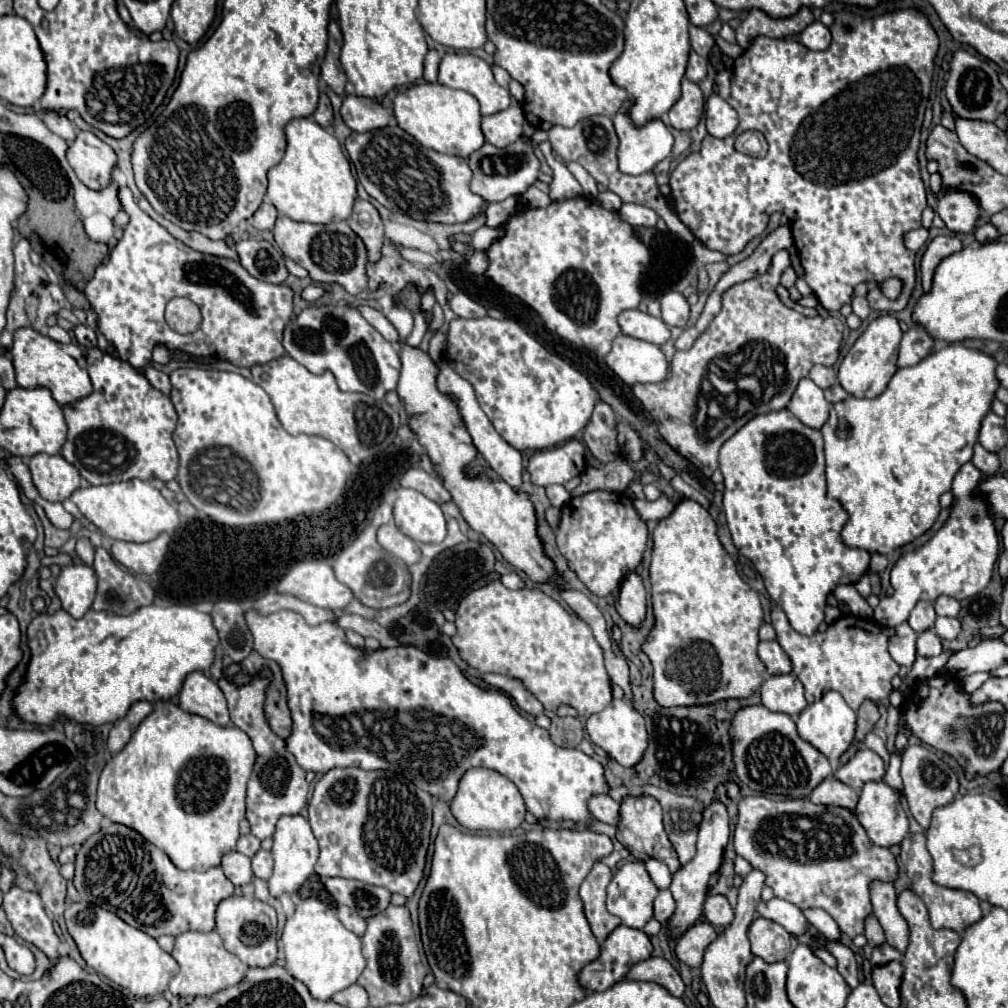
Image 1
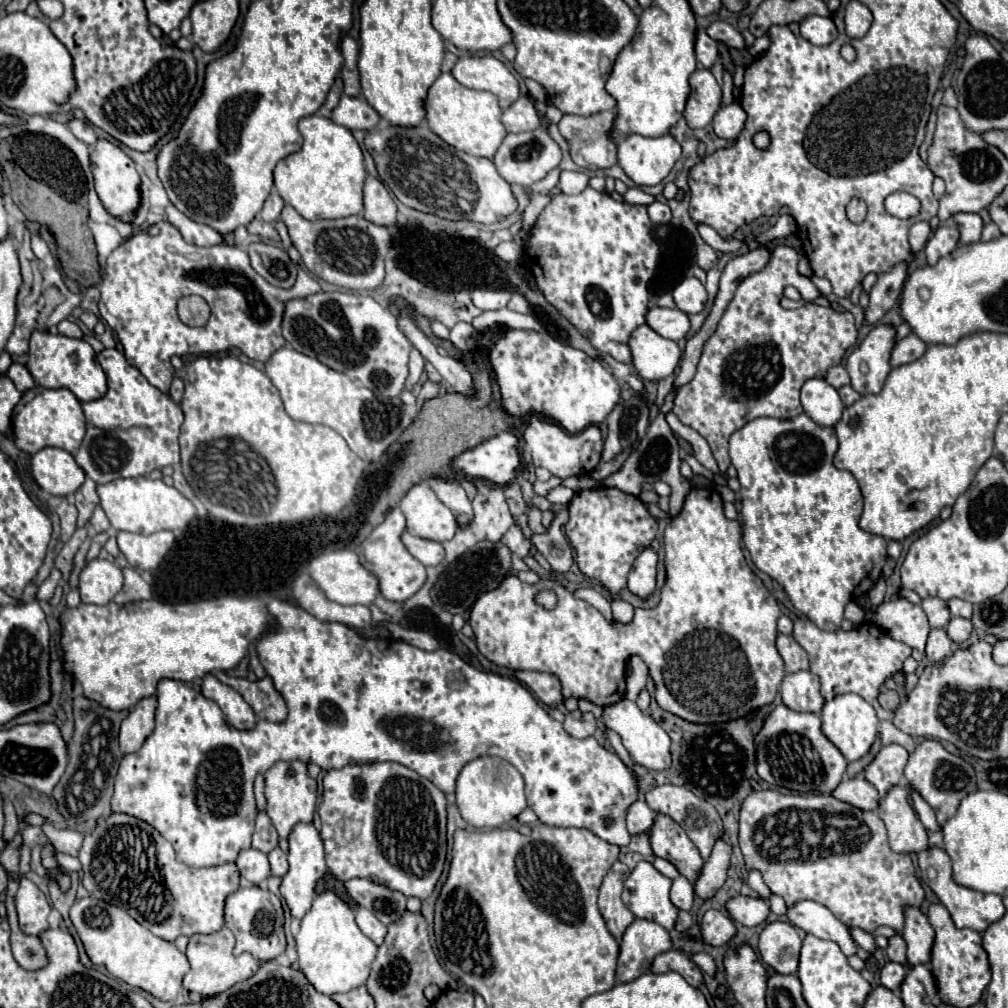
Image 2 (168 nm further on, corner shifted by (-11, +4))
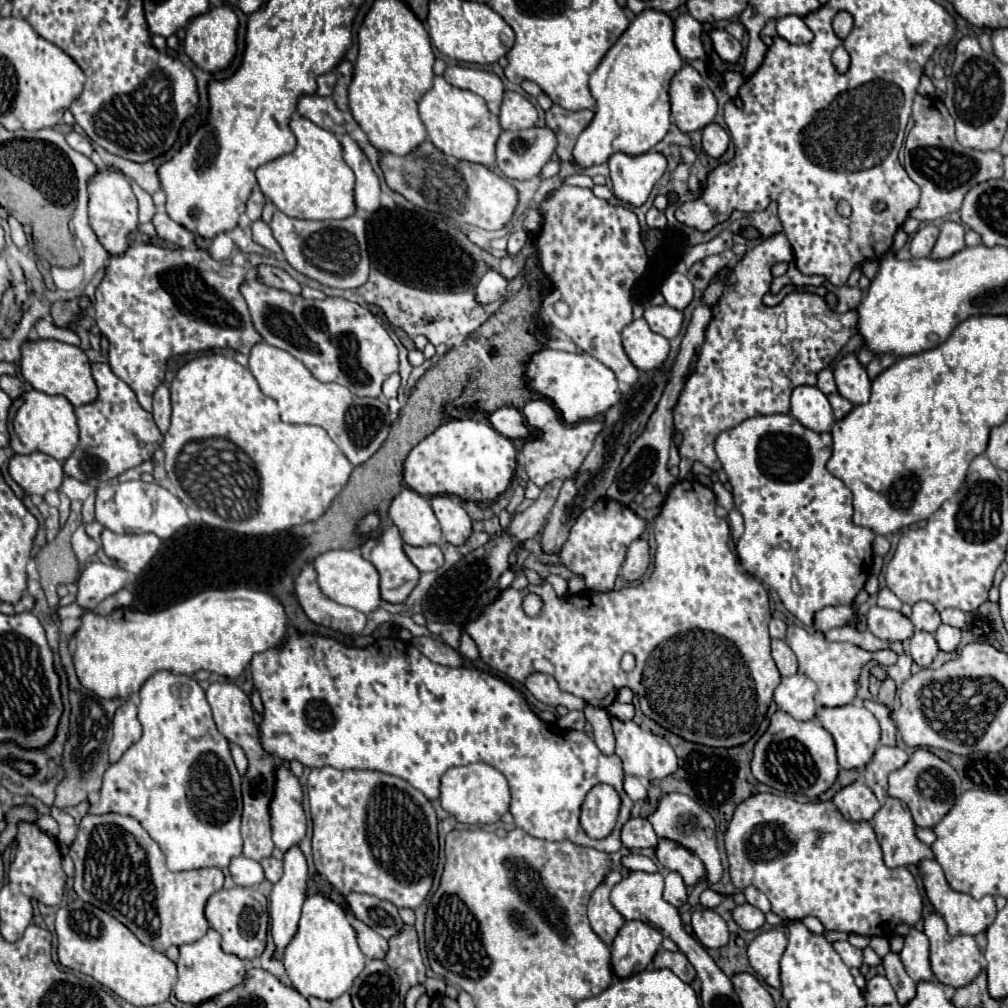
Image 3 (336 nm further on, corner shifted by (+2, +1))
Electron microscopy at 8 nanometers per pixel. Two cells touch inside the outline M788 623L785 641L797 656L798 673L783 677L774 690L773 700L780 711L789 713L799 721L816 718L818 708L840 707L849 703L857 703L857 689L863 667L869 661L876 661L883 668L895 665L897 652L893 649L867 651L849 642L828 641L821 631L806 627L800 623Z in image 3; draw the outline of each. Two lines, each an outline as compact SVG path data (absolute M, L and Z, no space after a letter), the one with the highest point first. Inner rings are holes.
M788 623L785 641L797 656L798 673L812 679L817 686L816 704L823 707L840 707L849 703L857 703L857 689L863 667L869 661L876 661L883 668L895 665L897 652L893 649L867 651L849 642L828 641L821 631L813 627L806 627L800 623Z
M802 673L783 677L774 690L773 700L780 711L789 713L799 721L816 718L818 704L816 704L817 686L812 679Z

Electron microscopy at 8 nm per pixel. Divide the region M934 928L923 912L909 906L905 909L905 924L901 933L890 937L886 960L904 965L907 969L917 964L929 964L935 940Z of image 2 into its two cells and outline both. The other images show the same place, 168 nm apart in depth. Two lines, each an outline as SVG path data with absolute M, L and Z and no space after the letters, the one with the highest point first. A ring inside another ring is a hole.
M911 906L905 909L905 924L900 935L907 944L907 960L911 966L930 963L936 934L920 909Z
M900 934L890 937L888 949L884 951L886 960L897 962L904 965L907 969L910 969L911 964L907 960L907 944L905 944L904 938Z

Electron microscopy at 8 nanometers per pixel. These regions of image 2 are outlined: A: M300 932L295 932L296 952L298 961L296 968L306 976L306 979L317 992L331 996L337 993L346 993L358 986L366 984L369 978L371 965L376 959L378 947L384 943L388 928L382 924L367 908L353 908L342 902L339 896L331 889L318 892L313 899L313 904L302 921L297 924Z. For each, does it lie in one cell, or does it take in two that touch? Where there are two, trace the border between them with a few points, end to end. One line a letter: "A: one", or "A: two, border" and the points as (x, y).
A: two, border (354, 908), (354, 919), (357, 926), (378, 946)

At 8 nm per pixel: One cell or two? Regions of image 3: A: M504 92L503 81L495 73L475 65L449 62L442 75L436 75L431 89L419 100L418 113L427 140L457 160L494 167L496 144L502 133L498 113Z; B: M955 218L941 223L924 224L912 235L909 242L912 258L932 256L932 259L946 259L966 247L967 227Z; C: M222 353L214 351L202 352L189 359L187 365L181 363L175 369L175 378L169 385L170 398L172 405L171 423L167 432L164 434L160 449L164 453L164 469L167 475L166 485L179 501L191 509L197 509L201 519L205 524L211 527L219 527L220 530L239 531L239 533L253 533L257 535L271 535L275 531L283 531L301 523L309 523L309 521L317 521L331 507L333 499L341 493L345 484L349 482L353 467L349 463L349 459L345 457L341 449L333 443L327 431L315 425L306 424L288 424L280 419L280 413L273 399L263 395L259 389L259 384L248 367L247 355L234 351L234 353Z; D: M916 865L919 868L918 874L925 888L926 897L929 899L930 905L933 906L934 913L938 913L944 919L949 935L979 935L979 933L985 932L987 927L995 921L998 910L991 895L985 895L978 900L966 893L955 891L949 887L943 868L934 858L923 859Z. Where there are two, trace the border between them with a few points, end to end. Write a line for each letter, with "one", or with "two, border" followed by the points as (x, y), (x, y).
A: two, border (442, 75), (455, 86), (472, 90), (478, 94), (486, 102), (487, 107), (497, 116)
B: two, border (939, 224), (939, 233), (932, 247), (932, 255)
C: one
D: one

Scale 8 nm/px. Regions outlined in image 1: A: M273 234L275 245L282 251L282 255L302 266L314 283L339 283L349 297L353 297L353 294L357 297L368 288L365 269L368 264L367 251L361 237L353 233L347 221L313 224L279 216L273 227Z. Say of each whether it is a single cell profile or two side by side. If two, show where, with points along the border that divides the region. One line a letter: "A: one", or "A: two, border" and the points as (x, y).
A: one

